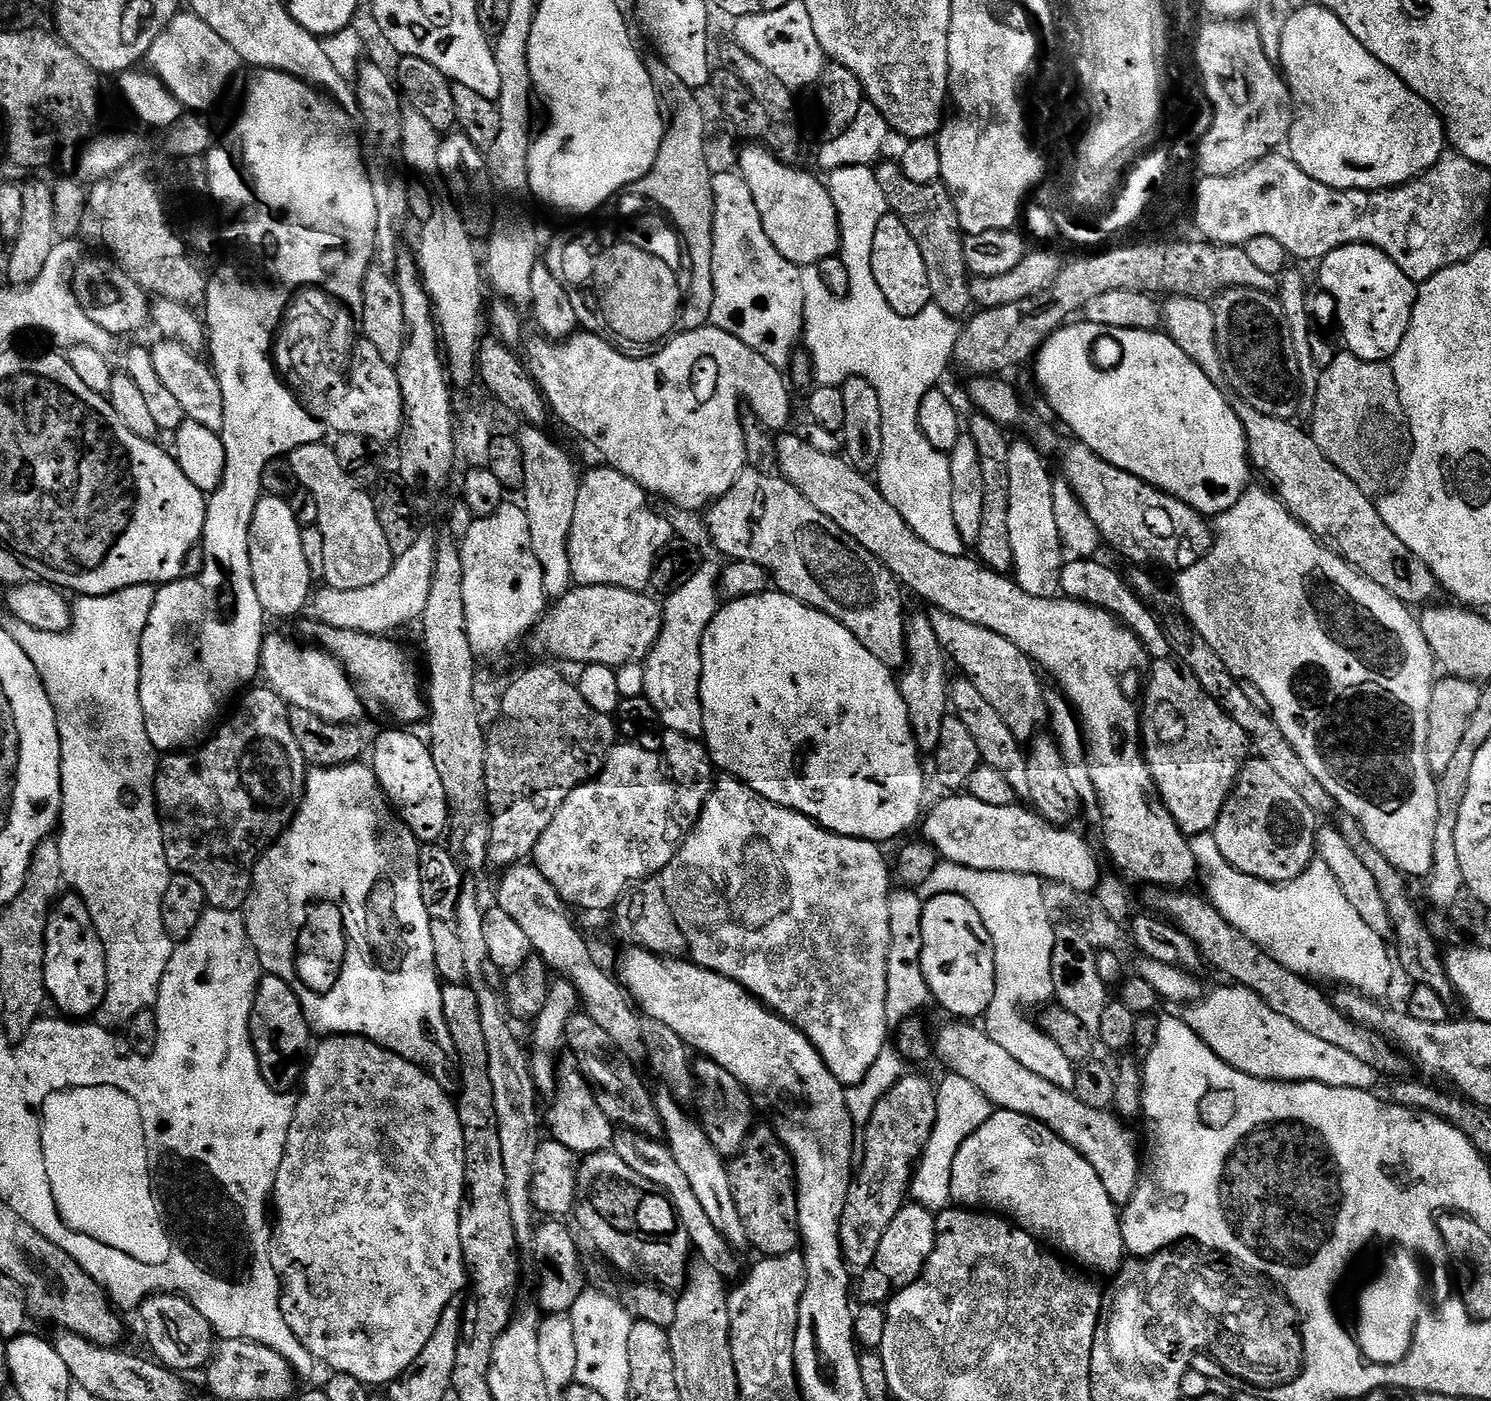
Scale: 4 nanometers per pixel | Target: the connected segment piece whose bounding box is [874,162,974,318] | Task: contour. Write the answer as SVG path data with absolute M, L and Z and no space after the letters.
M899 163L875 165L878 187L886 194L891 215L902 218L902 226L910 230L910 238L918 242L918 251L922 254L922 262L926 262L926 278L930 282L932 303L937 304L953 318L973 307L970 273L964 261L964 236L958 222L958 214L943 184L933 182L923 184L912 182L900 168Z

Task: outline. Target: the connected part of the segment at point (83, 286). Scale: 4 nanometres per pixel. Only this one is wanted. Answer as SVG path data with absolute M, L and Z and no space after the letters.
M88 260L74 276L74 291L80 303L88 309L92 320L114 338L136 332L150 320L150 296L130 278L119 264L108 260Z

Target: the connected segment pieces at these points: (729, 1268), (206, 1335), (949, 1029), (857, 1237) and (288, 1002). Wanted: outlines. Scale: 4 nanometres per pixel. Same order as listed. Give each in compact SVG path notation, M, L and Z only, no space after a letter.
M639 1130L632 1132L617 1131L614 1141L614 1151L630 1170L635 1170L637 1174L642 1174L642 1178L647 1178L649 1182L654 1182L660 1187L661 1192L668 1195L672 1201L672 1207L676 1209L676 1219L679 1227L686 1230L689 1245L694 1249L695 1255L701 1260L710 1262L718 1274L725 1278L732 1276L739 1277L740 1264L736 1261L737 1253L729 1248L727 1242L718 1234L714 1222L706 1218L706 1210L702 1210L702 1205L698 1203L698 1197L695 1196L694 1190L690 1190L690 1182L686 1182L686 1174L678 1167L678 1162L674 1162L674 1154L670 1151L667 1143L653 1138Z
M184 1294L149 1296L138 1309L144 1323L144 1336L152 1347L151 1355L173 1372L188 1374L191 1368L203 1369L218 1348L218 1336L212 1323L196 1309L195 1303Z
M972 1022L948 1023L952 1024L944 1024L934 1032L934 1056L948 1067L951 1075L966 1078L966 1082L978 1086L993 1109L1029 1116L1045 1124L1051 1132L1057 1132L1090 1162L1090 1166L1094 1166L1098 1178L1102 1178L1102 1186L1106 1186L1106 1194L1110 1194L1116 1205L1123 1206L1132 1201L1142 1160L1139 1155L1136 1157L1136 1140L1127 1128L1129 1125L1115 1111L1094 1110L1076 1097L1075 1092L1038 1078L1038 1074L1026 1070L1018 1058L1010 1058L983 1027Z
M906 1074L882 1098L882 1102L874 1106L874 1114L870 1114L870 1122L863 1125L862 1156L864 1152L864 1161L861 1164L859 1161L855 1169L850 1194L846 1198L846 1206L842 1210L840 1219L840 1249L844 1255L845 1264L853 1269L863 1270L875 1265L882 1234L886 1234L890 1222L894 1222L894 1218L909 1199L914 1165L923 1155L926 1144L930 1142L930 1134L934 1130L935 1121L936 1090L933 1081L928 1081L924 1076Z
M261 975L260 985L256 988L256 997L252 1003L250 1030L252 1045L260 1063L260 1073L265 1082L273 1086L284 1086L280 1084L288 1084L291 1080L299 1081L306 1064L306 1053L309 1051L310 1025L304 1016L300 999L286 982L282 982L282 978Z

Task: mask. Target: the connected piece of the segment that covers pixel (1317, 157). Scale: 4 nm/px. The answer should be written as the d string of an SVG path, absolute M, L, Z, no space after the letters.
M1313 2L1308 8L1293 11L1282 34L1278 64L1288 82L1288 89L1292 91L1294 105L1292 133L1288 136L1286 148L1293 162L1310 174L1310 178L1331 188L1379 192L1419 178L1444 155L1446 125L1440 115L1417 92L1410 90L1398 74L1378 62L1378 58L1374 58L1374 54L1370 54L1370 50L1346 30L1346 26L1342 26L1330 9Z

